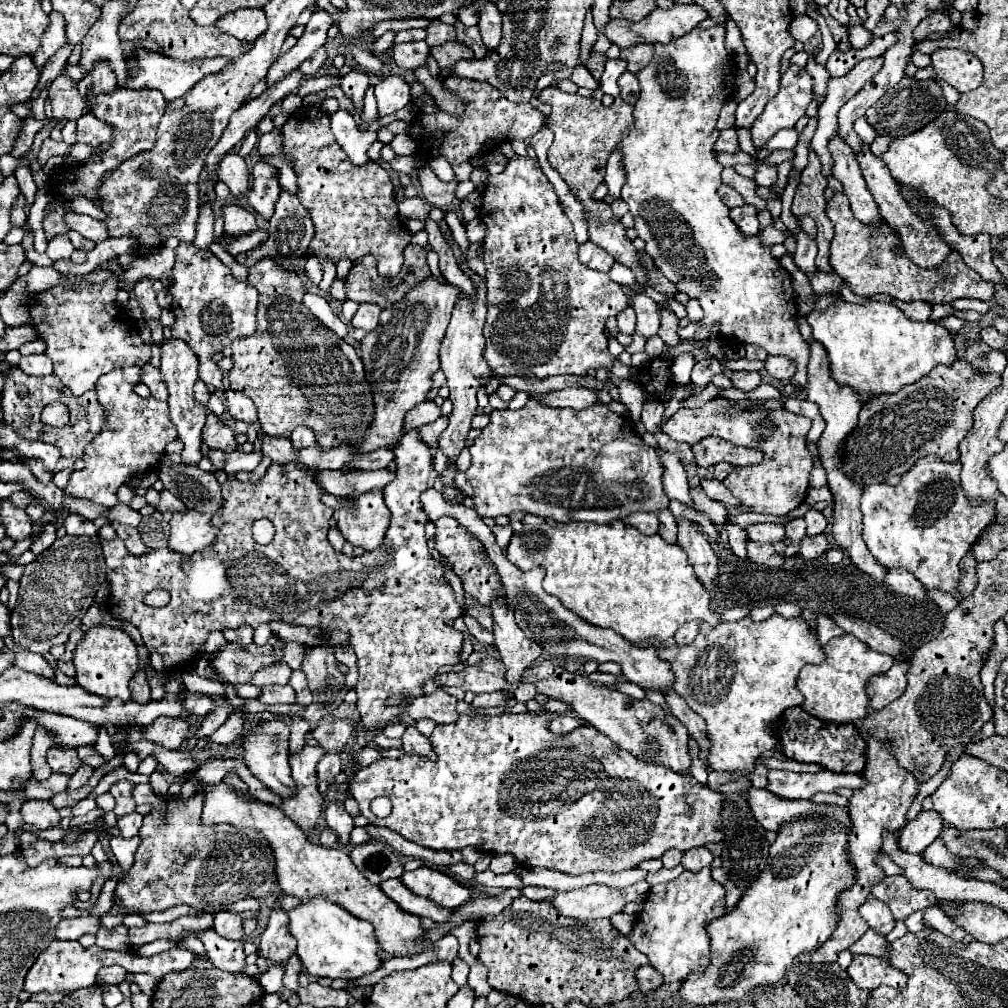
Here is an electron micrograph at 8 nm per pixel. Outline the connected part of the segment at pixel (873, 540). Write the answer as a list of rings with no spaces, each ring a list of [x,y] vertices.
[[[926,456],[920,458],[912,470],[908,470],[898,486],[872,484],[862,490],[862,514],[864,514],[864,540],[874,558],[886,568],[906,568],[912,572],[926,588],[938,588],[942,592],[950,592],[954,598],[962,600],[958,594],[958,578],[960,568],[958,562],[978,540],[980,532],[994,524],[996,518],[996,502],[982,502],[982,506],[970,506],[966,502],[966,494],[962,494],[960,484],[960,462],[942,462],[940,458]]]

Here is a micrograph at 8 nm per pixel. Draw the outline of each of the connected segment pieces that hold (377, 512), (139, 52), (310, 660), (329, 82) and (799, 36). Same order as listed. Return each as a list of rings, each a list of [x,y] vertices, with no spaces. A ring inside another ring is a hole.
[[[322,490],[322,496],[324,502],[334,506],[334,522],[352,546],[374,550],[382,544],[390,512],[380,490],[356,496],[354,506],[342,506],[342,500],[330,496],[326,490]]]
[[[136,46],[132,50],[132,56],[138,62],[138,74],[136,76],[128,76],[124,82],[124,88],[132,88],[132,90],[142,90],[142,88],[154,88],[160,90],[162,96],[170,102],[176,100],[180,96],[184,96],[198,80],[202,80],[208,74],[220,72],[226,66],[226,58],[212,58],[212,60],[198,60],[198,62],[178,62],[172,58],[166,58],[162,54],[154,54],[144,50],[142,46]]]
[[[310,646],[310,648],[306,650],[306,654],[304,654],[302,672],[306,674],[310,692],[312,692],[314,698],[316,698],[310,706],[298,706],[298,704],[267,705],[260,702],[258,698],[250,698],[250,700],[246,700],[246,708],[244,708],[244,710],[246,710],[248,714],[260,714],[260,712],[264,711],[276,712],[276,714],[290,714],[290,716],[298,714],[298,716],[304,716],[304,718],[310,722],[310,728],[314,728],[314,726],[316,726],[316,720],[322,720],[326,714],[332,714],[332,712],[336,710],[336,706],[342,704],[342,698],[344,698],[344,694],[346,694],[346,688],[344,688],[344,686],[336,688],[336,682],[344,682],[346,676],[338,670],[338,660],[334,658],[334,648],[332,648],[332,646]]]
[[[320,76],[320,78],[306,78],[302,82],[302,86],[298,88],[298,94],[304,98],[312,92],[320,92],[320,90],[326,90],[328,86],[334,86],[334,84],[340,84],[340,78],[338,76]]]
[[[806,14],[794,16],[794,20],[790,24],[790,34],[800,42],[808,42],[816,34],[816,30],[818,30],[818,24]]]

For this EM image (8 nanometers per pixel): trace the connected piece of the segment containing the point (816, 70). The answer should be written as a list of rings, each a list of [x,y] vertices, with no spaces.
[[[816,54],[810,56],[810,60],[808,60],[808,64],[806,64],[806,70],[808,70],[810,76],[814,78],[814,94],[816,94],[818,106],[820,106],[820,104],[824,102],[824,98],[826,98],[826,84],[828,84],[828,80],[830,80],[830,74],[828,74],[826,66],[822,66],[822,64],[816,62]]]

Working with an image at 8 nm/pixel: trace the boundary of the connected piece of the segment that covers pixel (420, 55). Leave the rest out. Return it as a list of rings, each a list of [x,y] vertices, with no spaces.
[[[408,42],[392,48],[392,58],[402,70],[416,70],[426,66],[430,56],[430,46],[426,42]]]

